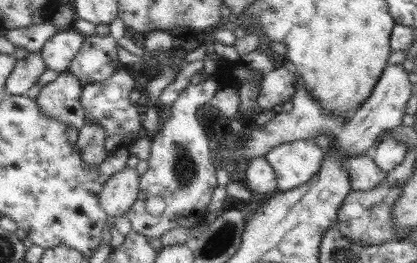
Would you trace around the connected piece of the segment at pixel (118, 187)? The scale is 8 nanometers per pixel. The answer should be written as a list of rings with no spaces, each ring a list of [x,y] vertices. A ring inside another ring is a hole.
[[[125,167],[114,174],[104,186],[100,199],[103,208],[114,218],[126,215],[140,197],[141,175]]]

